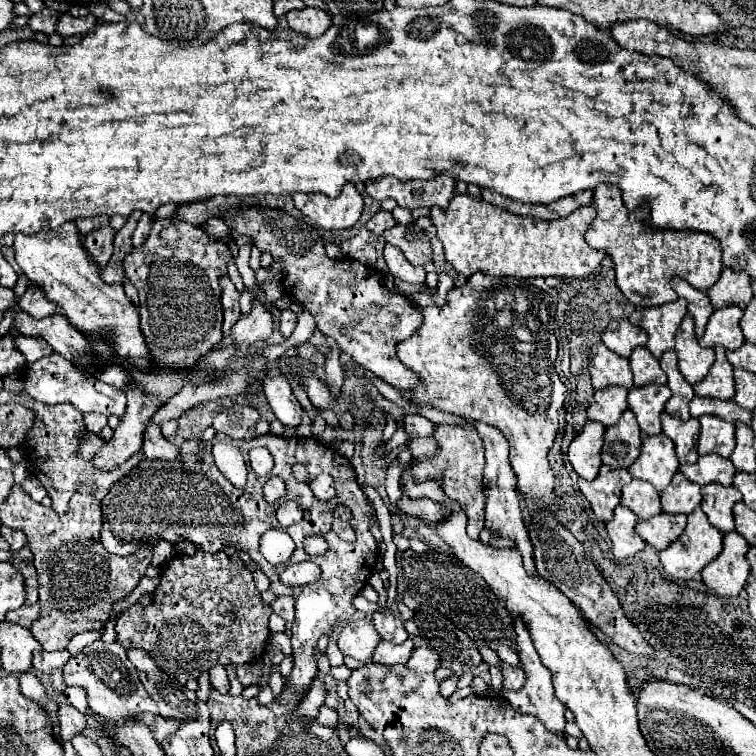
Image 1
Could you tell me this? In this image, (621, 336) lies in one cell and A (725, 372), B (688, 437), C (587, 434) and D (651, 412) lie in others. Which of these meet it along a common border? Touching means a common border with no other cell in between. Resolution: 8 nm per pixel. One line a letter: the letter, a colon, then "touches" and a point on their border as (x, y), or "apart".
A: apart
B: apart
C: apart
D: apart

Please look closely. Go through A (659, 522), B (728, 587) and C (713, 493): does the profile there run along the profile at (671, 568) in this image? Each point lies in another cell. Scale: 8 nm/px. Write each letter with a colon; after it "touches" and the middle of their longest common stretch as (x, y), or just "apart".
A: touches (677, 537)
B: touches (715, 557)
C: touches (710, 521)

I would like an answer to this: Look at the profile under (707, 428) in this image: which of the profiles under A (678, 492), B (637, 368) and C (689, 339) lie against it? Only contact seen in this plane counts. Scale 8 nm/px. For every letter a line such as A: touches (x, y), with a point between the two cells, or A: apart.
A: apart
B: apart
C: apart

